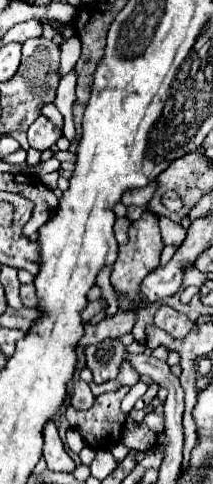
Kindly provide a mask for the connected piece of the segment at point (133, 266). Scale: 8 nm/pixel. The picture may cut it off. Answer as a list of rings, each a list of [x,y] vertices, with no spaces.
[[[145,211],[141,215],[139,221],[135,221],[129,229],[129,243],[119,247],[119,257],[117,263],[113,265],[113,273],[111,273],[111,285],[115,287],[117,295],[119,295],[119,307],[127,309],[135,303],[141,301],[139,295],[139,285],[145,279],[145,275],[149,275],[153,269],[159,266],[161,253],[165,244],[161,238],[161,231],[159,231],[159,217],[151,211]]]

